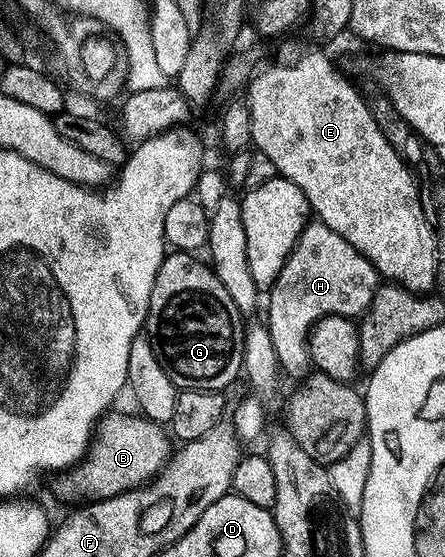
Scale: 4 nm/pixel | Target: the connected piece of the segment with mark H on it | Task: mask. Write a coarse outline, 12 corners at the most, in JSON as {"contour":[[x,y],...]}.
{"contour":[[351,253],[291,255],[269,288],[278,366],[302,376],[313,325],[362,316]]}

